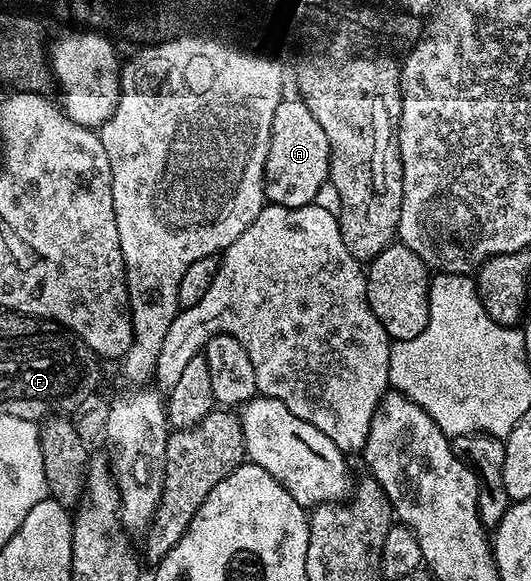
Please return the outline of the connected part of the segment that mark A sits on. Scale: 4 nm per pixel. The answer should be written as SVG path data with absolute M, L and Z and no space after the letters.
M285 99L277 107L277 115L273 117L265 174L267 201L272 205L290 209L310 205L314 202L317 191L321 191L321 187L328 184L330 171L329 139L325 139L321 123L313 119L313 111L305 107L303 100Z

